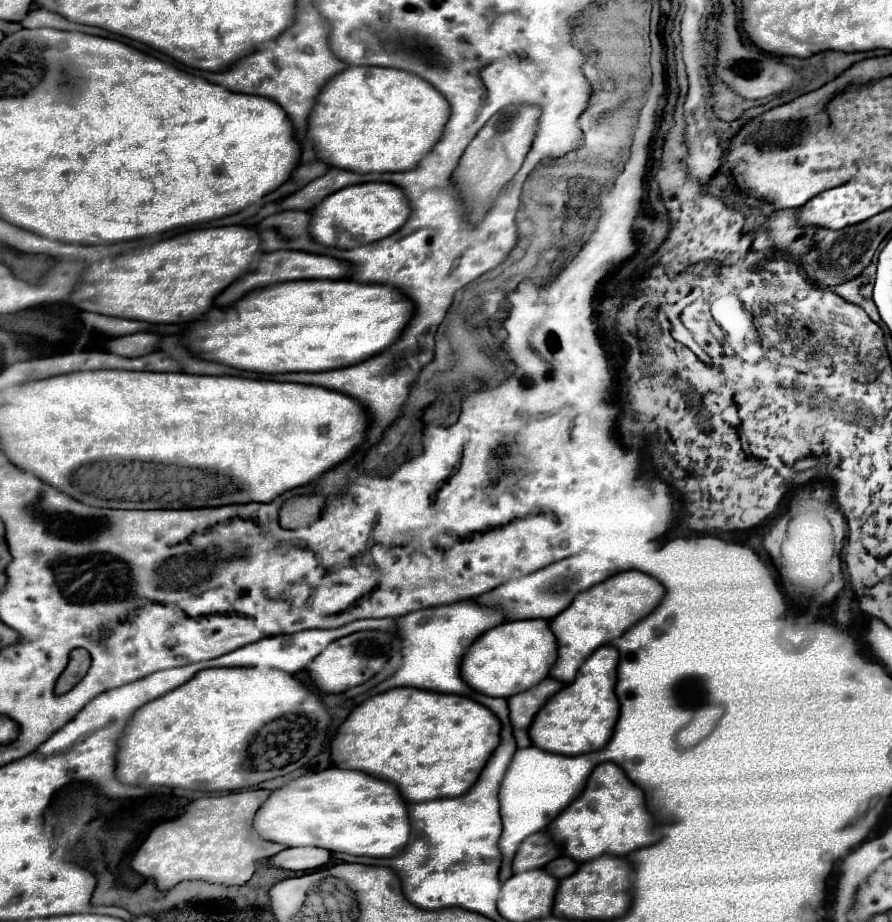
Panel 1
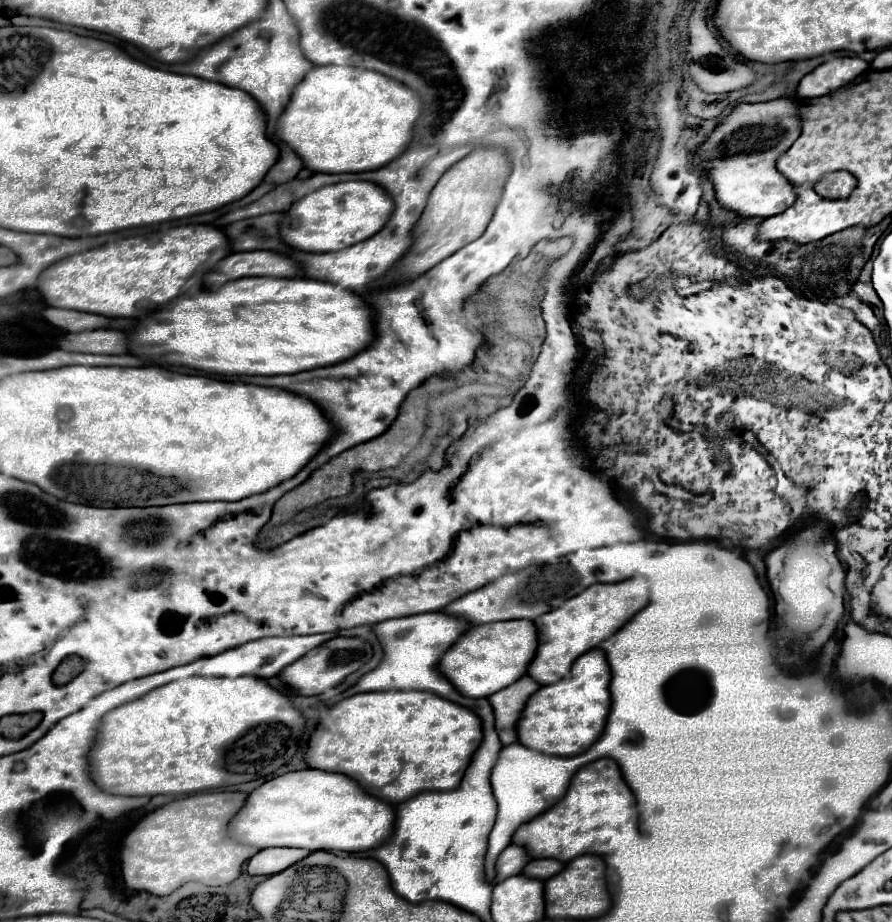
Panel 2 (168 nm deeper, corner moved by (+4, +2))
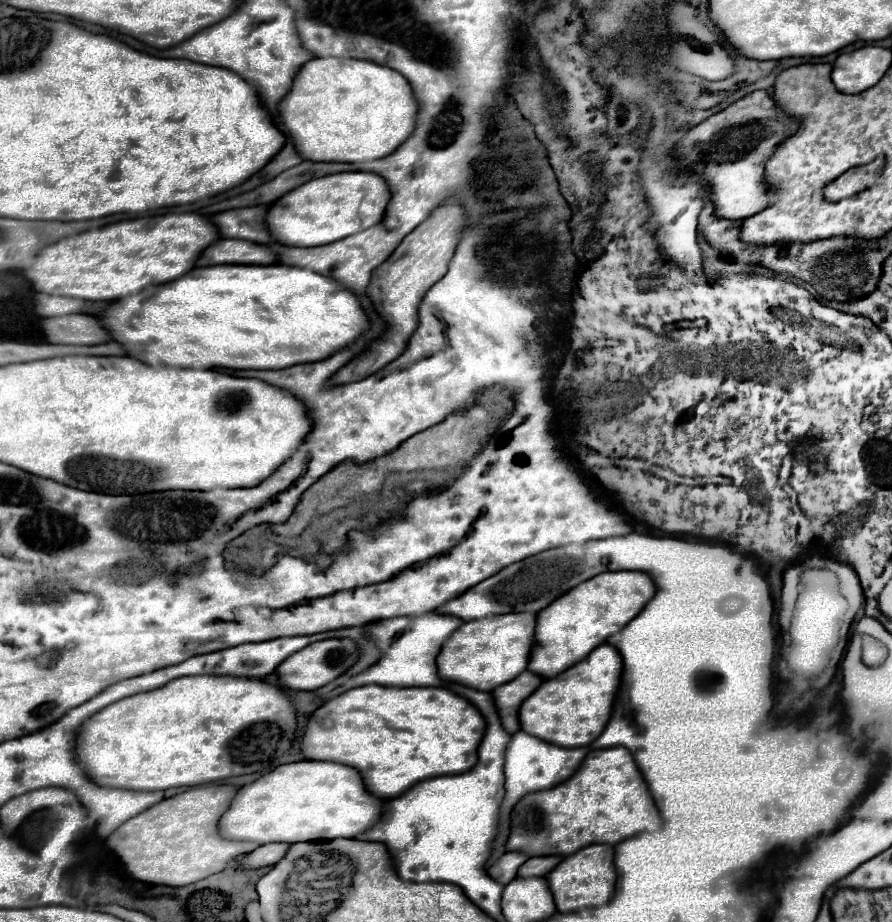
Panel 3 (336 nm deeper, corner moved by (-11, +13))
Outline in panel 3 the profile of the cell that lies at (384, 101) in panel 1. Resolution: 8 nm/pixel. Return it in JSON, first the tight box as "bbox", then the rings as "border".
{"bbox":[278,58,418,162],"border":[[[312,58],[278,104],[296,152],[312,162],[366,162],[392,154],[414,130],[418,102],[406,78],[376,62]]]}

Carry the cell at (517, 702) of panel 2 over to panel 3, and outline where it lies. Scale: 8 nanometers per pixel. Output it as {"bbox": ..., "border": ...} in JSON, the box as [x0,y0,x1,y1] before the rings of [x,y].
{"bbox":[492,670,542,734],"border":[[[524,670],[520,676],[516,676],[516,680],[510,680],[508,684],[502,684],[492,692],[496,712],[508,734],[514,734],[516,730],[520,730],[518,708],[540,684],[542,684],[540,676]]]}

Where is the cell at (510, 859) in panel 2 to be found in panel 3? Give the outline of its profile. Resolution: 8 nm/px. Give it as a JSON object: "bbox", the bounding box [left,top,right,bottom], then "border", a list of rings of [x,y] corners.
{"bbox":[488,852,528,886],"border":[[[506,852],[502,858],[498,858],[490,868],[488,868],[488,874],[500,882],[502,886],[506,886],[508,882],[512,882],[516,878],[516,872],[518,868],[528,860],[526,854],[522,852]]]}

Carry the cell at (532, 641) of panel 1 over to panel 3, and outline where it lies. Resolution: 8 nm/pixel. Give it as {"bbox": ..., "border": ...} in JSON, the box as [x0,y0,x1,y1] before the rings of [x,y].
{"bbox":[436,614,536,692],"border":[[[502,614],[462,624],[444,644],[436,658],[438,676],[446,682],[464,684],[468,688],[490,692],[492,688],[516,678],[528,664],[534,640],[536,614]]]}

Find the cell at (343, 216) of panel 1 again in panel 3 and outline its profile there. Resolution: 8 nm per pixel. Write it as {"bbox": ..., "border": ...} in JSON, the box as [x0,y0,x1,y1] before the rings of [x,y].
{"bbox":[266,172,390,246],"border":[[[340,172],[314,178],[284,196],[266,212],[270,236],[284,246],[324,246],[380,222],[390,198],[384,178],[372,172]]]}

